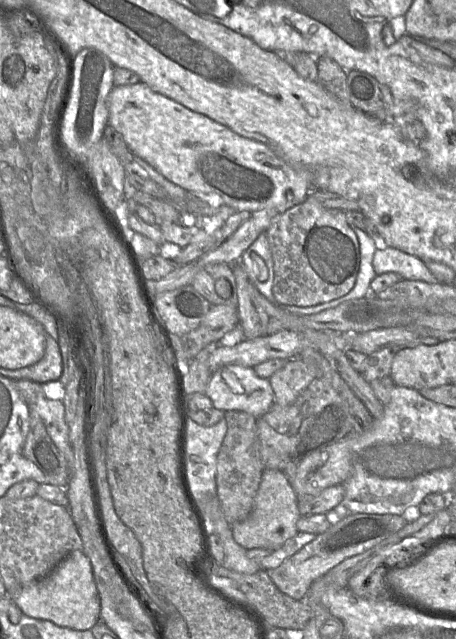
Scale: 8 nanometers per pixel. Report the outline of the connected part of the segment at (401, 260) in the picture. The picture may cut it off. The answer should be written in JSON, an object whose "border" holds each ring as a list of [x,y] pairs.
{"border":[[[380,245],[373,257],[373,267],[376,275],[394,272],[407,280],[439,282],[420,258],[393,247]]]}

